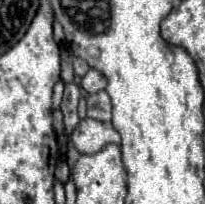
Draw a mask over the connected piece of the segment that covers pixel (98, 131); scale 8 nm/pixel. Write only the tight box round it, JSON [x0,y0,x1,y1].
[71,119,121,153]

